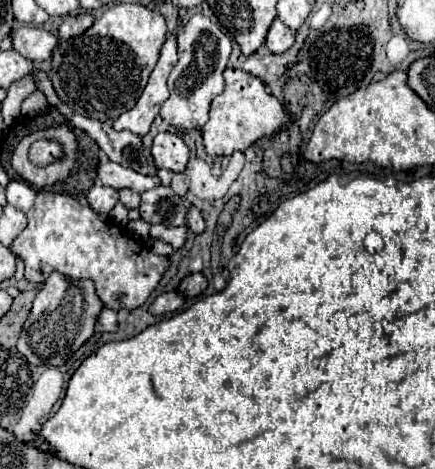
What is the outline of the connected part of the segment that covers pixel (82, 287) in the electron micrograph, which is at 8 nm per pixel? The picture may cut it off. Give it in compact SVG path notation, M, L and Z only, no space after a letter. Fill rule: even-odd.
M53 272L33 300L31 314L23 324L23 332L17 340L17 350L33 366L51 364L59 368L67 362L67 358L73 352L77 352L93 336L93 326L95 326L93 320L99 318L101 310L103 302L95 294L91 280L73 282L59 272Z

